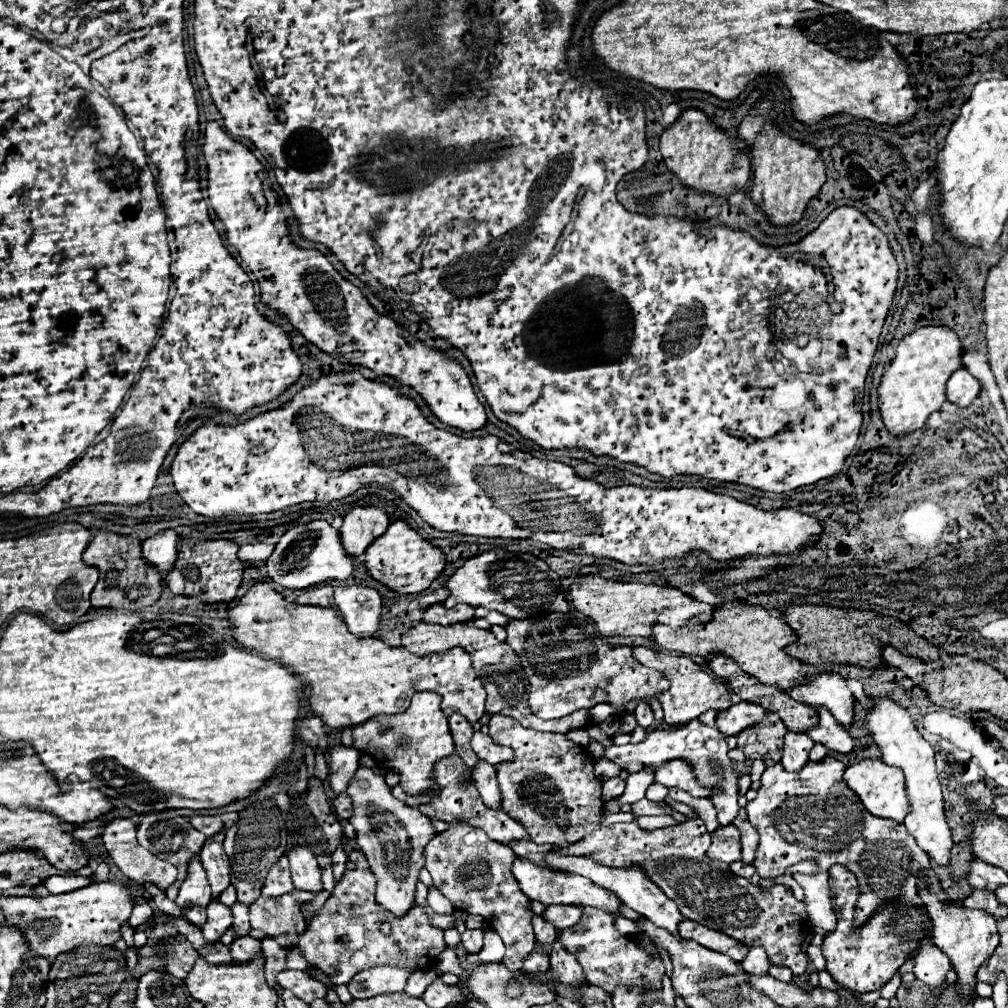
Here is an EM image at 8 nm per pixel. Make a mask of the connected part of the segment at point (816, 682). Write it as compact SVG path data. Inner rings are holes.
M822 673L808 679L808 685L792 689L790 697L810 707L826 707L846 729L854 723L854 695L836 673Z

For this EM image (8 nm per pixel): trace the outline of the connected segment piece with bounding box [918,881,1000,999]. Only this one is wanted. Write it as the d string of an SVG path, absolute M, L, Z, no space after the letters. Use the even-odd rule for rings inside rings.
M918 881L918 885L920 885L920 897L922 897L924 907L932 921L932 931L930 931L932 941L938 949L942 949L950 957L950 963L958 973L958 981L956 981L958 995L964 999L972 999L974 985L976 985L976 973L992 957L992 953L1000 941L996 921L986 911L978 911L978 909L968 911L958 903L950 903L950 905L940 903L934 893L928 893L928 889L924 889L924 881Z

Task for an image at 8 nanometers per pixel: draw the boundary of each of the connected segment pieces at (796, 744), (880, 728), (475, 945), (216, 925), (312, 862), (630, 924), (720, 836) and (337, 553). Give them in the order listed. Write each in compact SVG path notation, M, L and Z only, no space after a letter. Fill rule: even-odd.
M786 733L782 765L786 771L800 771L808 763L810 749L814 747L812 739L806 733Z
M876 697L874 699L876 707L866 715L866 725L874 735L876 745L882 749L882 761L898 767L906 775L906 793L910 797L912 809L904 821L908 833L916 839L918 847L928 853L930 859L934 859L940 867L950 865L950 849L952 849L952 835L950 827L946 823L944 815L944 801L942 801L942 791L940 791L940 781L934 765L934 749L932 745L918 733L914 727L914 719L910 713L890 701L888 697Z
M474 929L474 931L464 931L462 933L462 947L466 953L480 953L482 949L482 929Z
M212 901L206 911L208 911L208 921L202 927L202 933L208 943L216 943L232 927L232 913L230 907L222 905L220 901Z
M296 847L292 851L288 851L288 861L292 867L292 879L296 889L302 891L312 891L312 893L320 893L324 891L322 887L322 869L316 863L316 857L304 849L304 847Z
M615 916L614 917L615 927L618 927L618 931L624 935L640 935L642 931L640 931L640 927L634 923L634 921L630 921L630 919L626 919L623 916Z
M734 825L720 827L716 833L712 833L712 845L708 849L708 857L734 863L740 861L742 849L740 849L740 831Z
M318 519L286 531L274 547L274 553L268 557L266 569L268 577L286 589L308 589L332 579L348 579L354 571L354 559L344 553L340 533L324 519Z

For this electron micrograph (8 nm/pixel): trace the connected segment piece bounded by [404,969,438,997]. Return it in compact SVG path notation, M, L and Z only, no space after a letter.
M414 971L408 979L408 985L406 985L406 993L412 995L412 997L422 997L422 993L426 991L426 987L432 983L432 979L436 979L438 973L436 971Z

